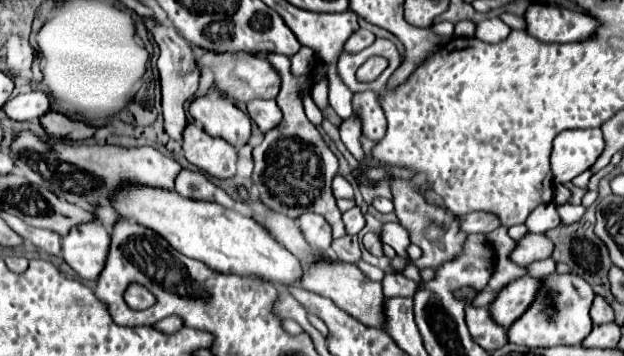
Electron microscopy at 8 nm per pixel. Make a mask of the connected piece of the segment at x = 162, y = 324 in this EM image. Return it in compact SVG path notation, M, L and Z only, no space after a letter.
M171 315L171 317L167 317L167 319L159 321L159 323L155 323L155 329L165 331L165 333L175 333L175 331L179 331L181 327L183 327L183 319L177 317L177 315Z

